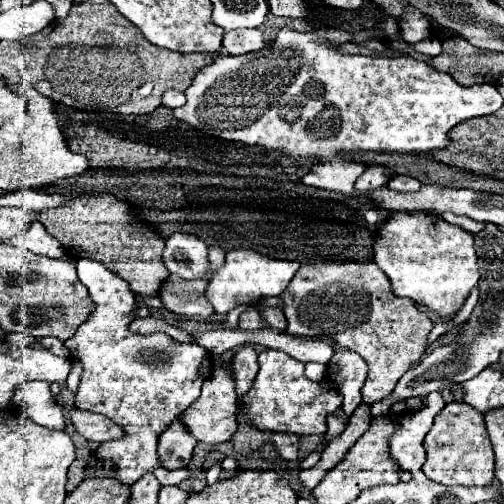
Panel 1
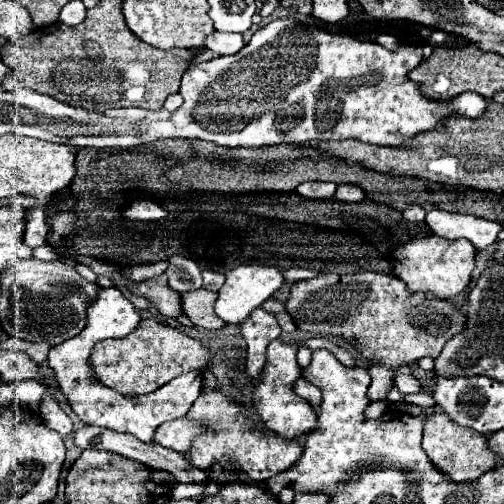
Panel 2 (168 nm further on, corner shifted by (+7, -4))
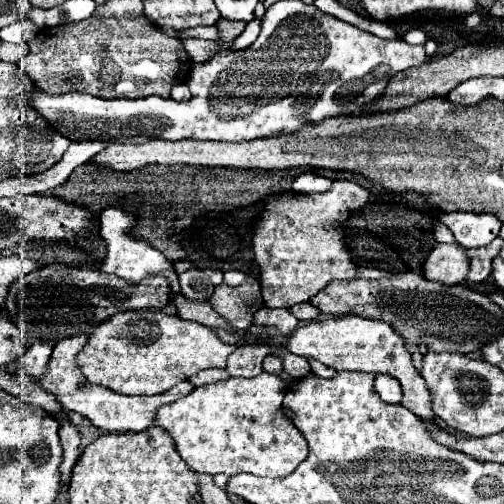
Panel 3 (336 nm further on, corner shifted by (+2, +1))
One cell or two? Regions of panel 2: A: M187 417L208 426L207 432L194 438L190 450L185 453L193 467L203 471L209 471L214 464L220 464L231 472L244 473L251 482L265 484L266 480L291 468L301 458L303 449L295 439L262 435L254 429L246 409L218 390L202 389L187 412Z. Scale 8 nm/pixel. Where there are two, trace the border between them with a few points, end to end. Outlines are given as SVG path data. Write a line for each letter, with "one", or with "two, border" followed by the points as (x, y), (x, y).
A: one

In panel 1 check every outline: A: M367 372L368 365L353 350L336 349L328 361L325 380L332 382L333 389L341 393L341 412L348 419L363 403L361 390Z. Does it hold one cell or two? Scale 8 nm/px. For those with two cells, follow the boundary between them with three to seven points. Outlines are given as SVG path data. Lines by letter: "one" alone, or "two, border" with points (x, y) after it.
A: one

